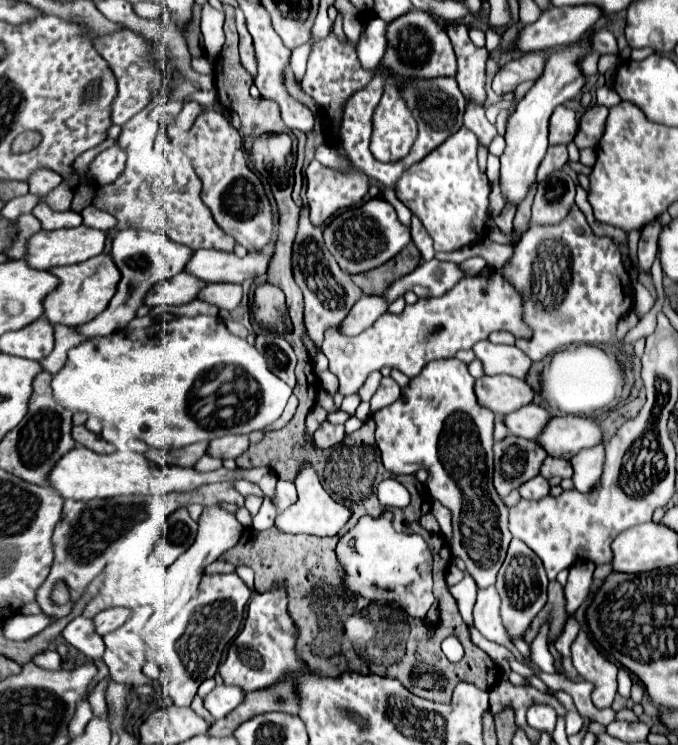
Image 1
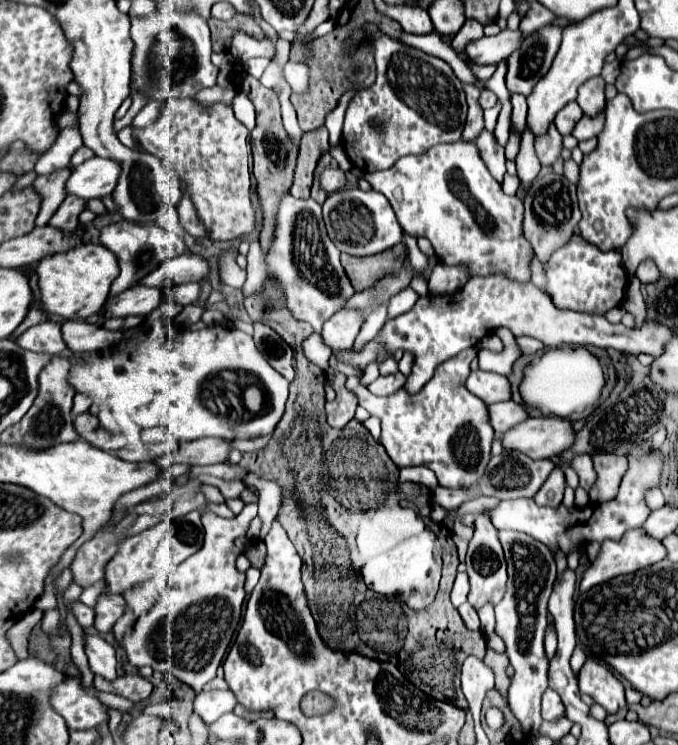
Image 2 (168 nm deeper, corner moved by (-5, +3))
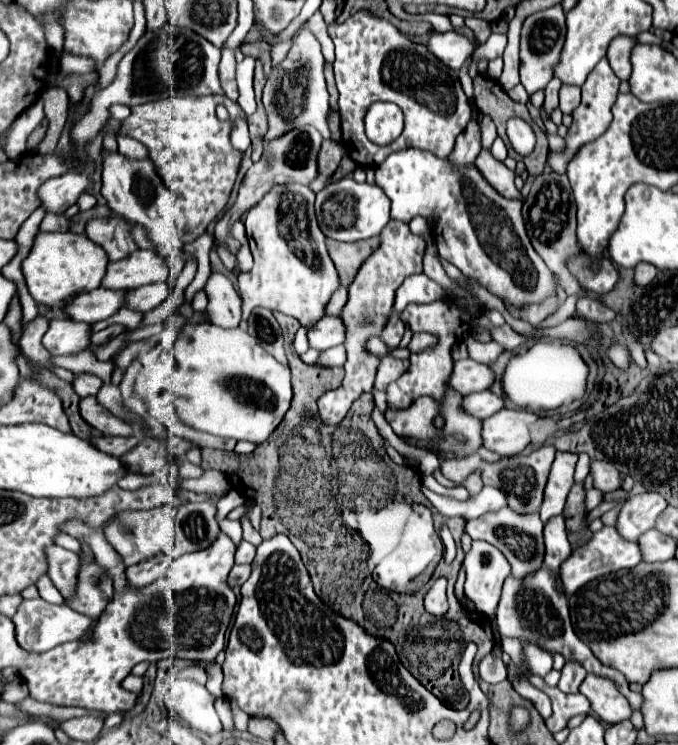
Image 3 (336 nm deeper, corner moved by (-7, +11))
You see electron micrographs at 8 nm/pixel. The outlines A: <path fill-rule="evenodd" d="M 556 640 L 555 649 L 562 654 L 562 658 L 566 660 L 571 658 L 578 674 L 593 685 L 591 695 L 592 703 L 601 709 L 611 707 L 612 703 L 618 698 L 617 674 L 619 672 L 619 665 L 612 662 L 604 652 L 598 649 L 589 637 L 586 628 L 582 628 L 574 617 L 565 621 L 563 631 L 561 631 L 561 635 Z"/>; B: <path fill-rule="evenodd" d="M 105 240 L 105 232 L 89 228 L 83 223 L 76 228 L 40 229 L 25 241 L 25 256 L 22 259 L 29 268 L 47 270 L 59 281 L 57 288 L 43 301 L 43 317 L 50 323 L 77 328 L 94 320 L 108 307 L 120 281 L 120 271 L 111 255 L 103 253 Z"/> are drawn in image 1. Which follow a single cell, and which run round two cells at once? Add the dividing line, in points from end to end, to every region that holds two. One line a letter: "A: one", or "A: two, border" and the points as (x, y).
A: two, border (581, 627), (571, 644), (571, 657)
B: two, border (102, 253), (97, 253), (77, 263), (55, 265), (47, 270)

